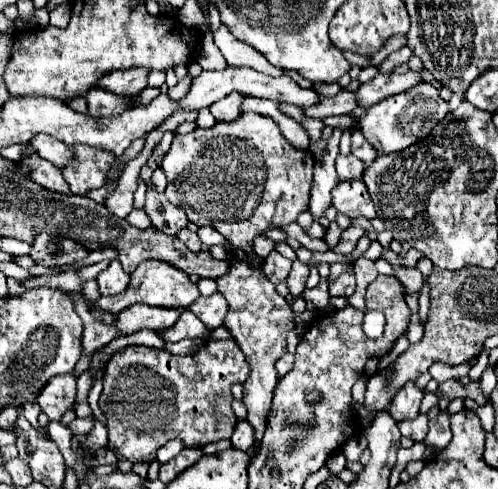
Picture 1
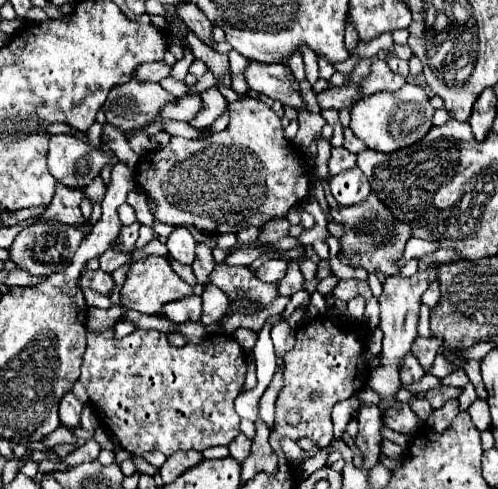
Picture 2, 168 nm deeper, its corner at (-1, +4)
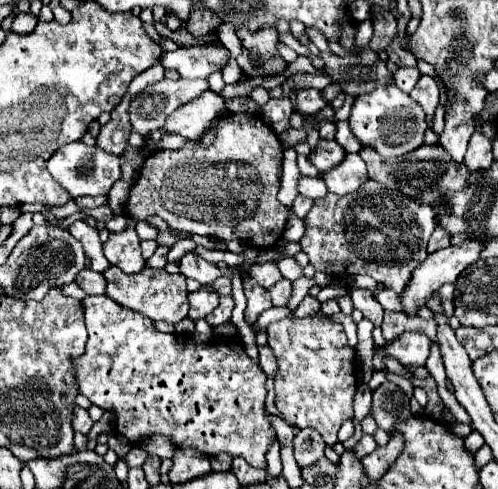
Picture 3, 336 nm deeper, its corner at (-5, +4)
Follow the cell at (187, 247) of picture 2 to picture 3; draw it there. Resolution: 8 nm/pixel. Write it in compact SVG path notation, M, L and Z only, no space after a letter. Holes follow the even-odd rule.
M186 252L182 258L180 258L180 272L188 278L194 278L198 280L200 284L212 284L218 276L222 276L220 268L216 264L210 264L208 260L204 260L202 256L198 256L196 252Z

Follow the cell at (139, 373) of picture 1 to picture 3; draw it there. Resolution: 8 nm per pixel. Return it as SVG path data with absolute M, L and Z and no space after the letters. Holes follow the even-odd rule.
M104 294L84 298L82 306L86 312L88 344L84 356L74 360L76 380L80 394L88 396L92 404L116 414L118 434L130 444L142 444L150 436L162 434L178 448L196 448L206 456L226 452L230 456L246 458L246 462L256 468L266 466L264 454L276 434L270 420L264 416L266 374L246 356L240 340L194 344L188 338L158 332L146 316L126 310Z

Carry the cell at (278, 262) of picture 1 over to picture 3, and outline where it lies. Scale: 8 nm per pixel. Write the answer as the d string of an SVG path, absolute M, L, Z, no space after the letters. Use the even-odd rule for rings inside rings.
M266 262L266 264L258 264L250 270L250 276L262 286L262 288L270 288L274 286L278 280L282 280L282 272L278 272L278 264L276 262Z

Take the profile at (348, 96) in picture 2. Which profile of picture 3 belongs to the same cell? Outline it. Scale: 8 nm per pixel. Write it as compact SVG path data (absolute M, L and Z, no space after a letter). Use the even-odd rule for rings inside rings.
M306 88L306 90L298 90L298 110L302 114L318 114L322 108L326 108L328 102L326 98L322 96L320 90L314 90L314 88Z

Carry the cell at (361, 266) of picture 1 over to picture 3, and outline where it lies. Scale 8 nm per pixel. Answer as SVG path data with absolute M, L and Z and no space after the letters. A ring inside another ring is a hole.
M464 240L460 246L448 246L448 248L442 248L438 252L432 252L428 254L428 258L414 270L414 276L410 278L410 284L406 284L404 292L400 294L400 302L402 302L402 308L404 308L404 314L406 316L416 316L418 310L426 304L426 296L430 296L430 292L436 292L442 284L446 282L456 282L458 274L470 266L472 262L478 260L478 254L482 250L482 242L476 242L476 240Z

